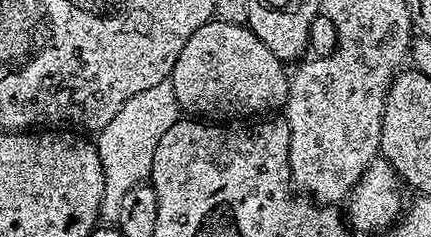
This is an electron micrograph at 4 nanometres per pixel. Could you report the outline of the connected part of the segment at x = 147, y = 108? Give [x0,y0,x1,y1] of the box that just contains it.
[97,81,180,219]

